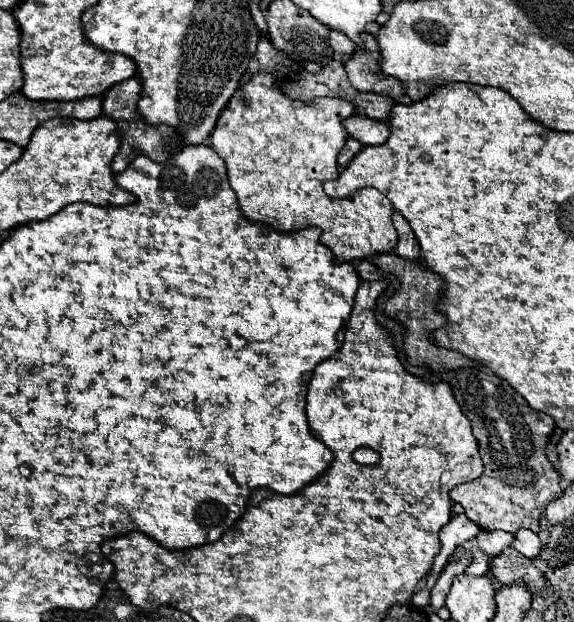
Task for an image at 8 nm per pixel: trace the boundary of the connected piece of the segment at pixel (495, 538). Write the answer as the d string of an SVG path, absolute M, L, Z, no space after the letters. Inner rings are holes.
M480 532L476 536L478 546L482 548L482 552L488 556L488 562L492 558L496 558L496 554L500 554L504 548L510 548L514 542L514 536L510 532Z

